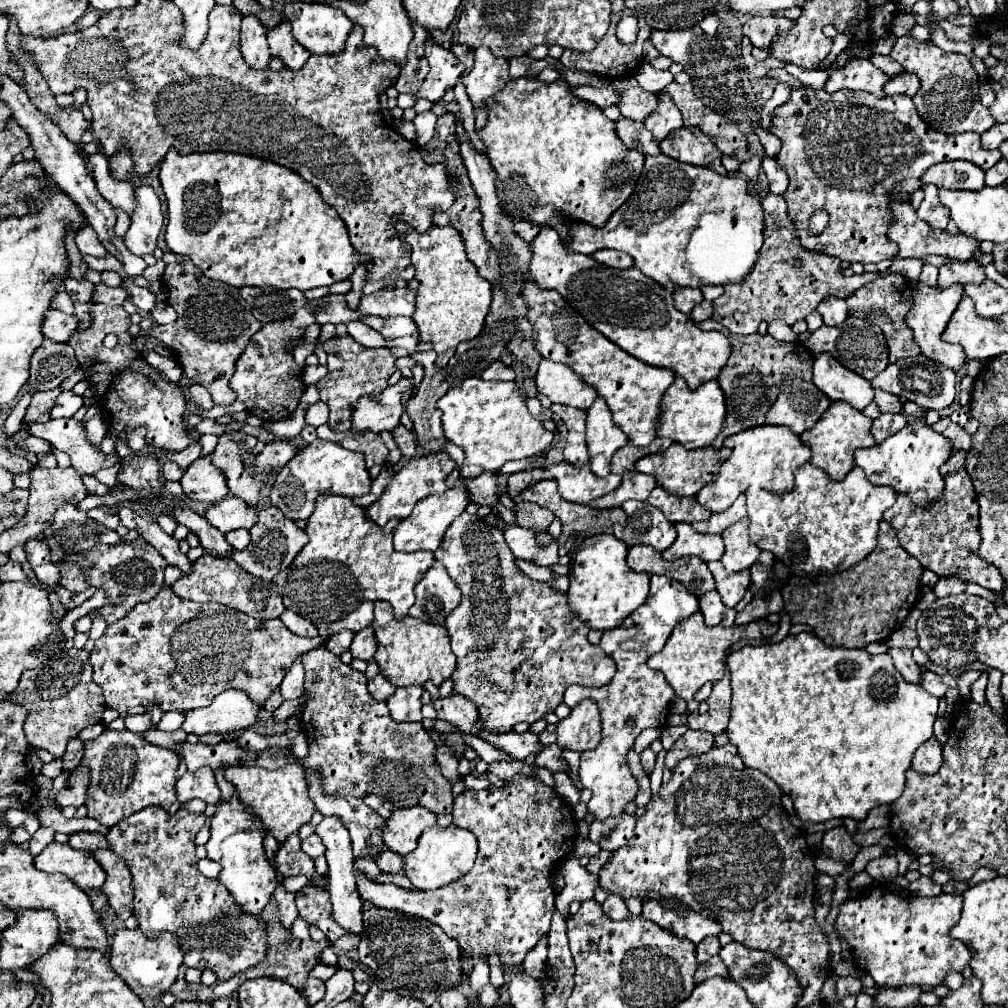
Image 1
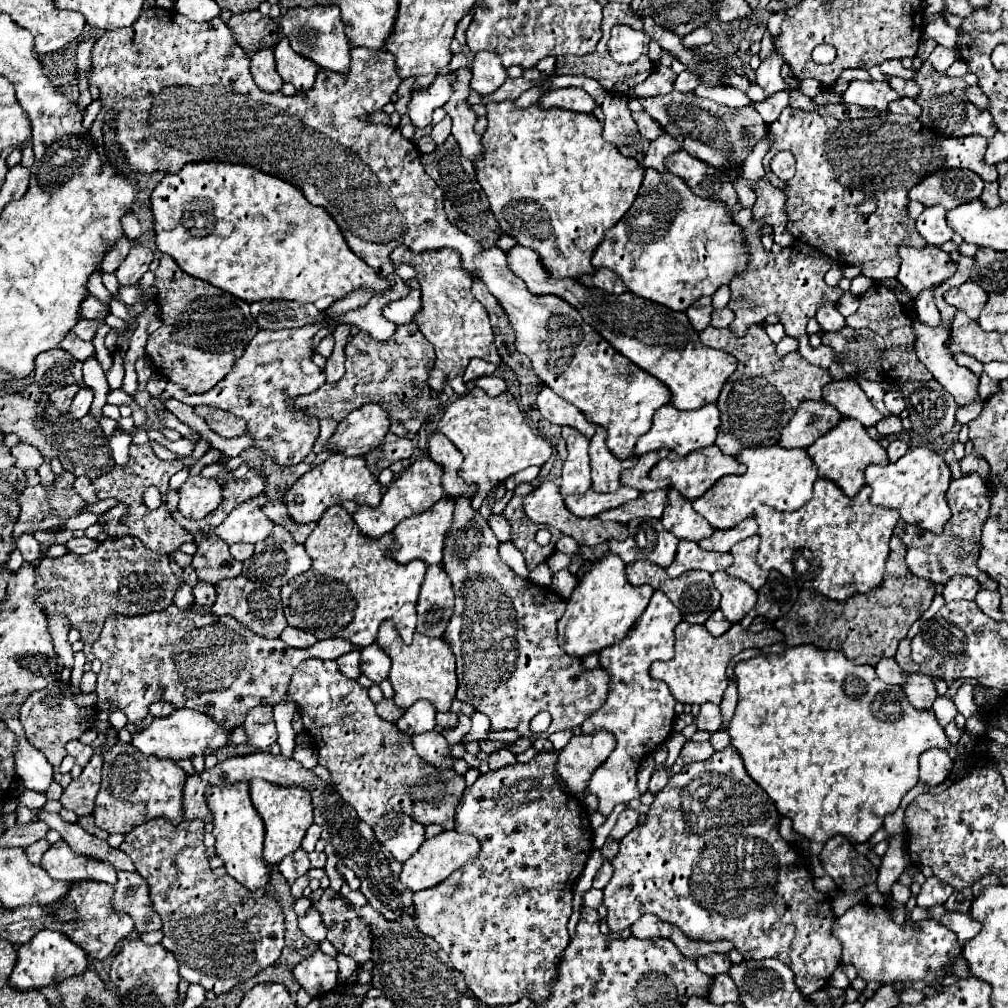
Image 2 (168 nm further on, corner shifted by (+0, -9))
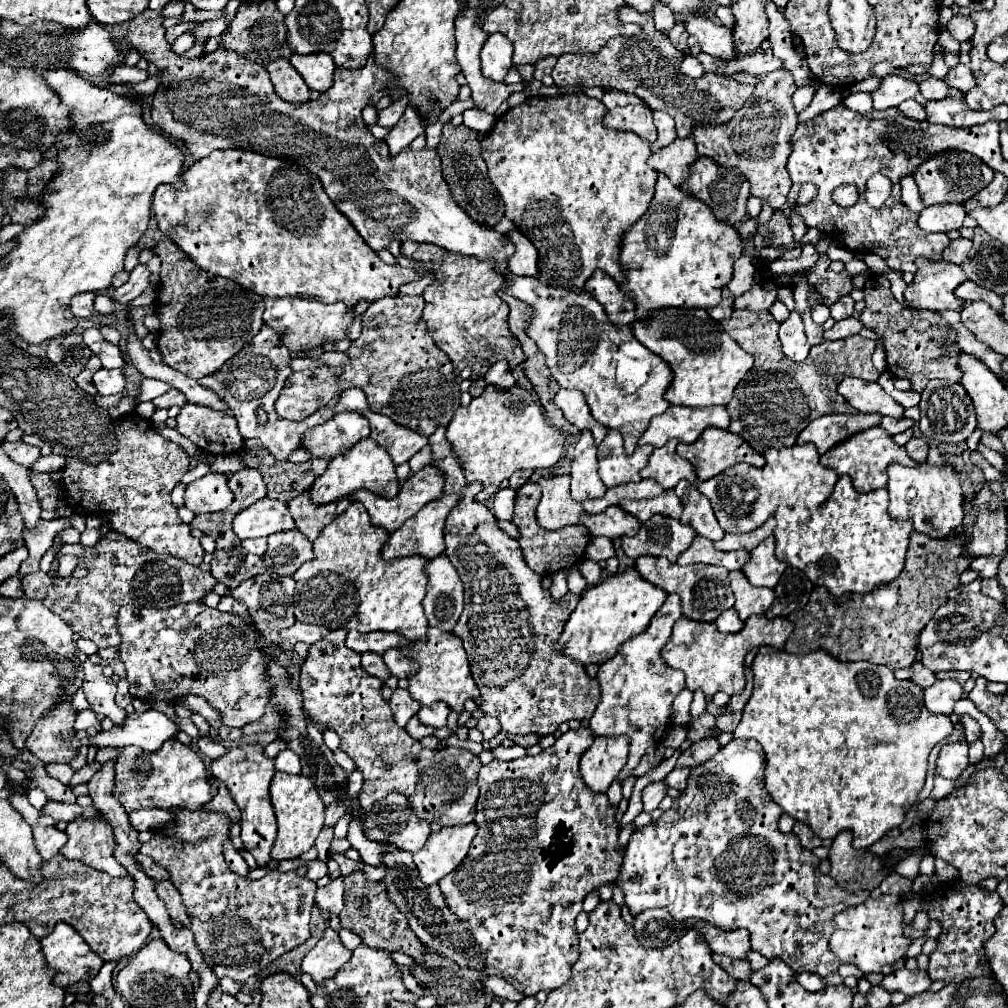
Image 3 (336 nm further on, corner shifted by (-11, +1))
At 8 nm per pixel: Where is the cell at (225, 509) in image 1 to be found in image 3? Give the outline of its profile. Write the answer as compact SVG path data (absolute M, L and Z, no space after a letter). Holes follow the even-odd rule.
M269 497L253 503L233 519L233 531L239 535L239 539L267 537L293 527L295 523L287 505Z

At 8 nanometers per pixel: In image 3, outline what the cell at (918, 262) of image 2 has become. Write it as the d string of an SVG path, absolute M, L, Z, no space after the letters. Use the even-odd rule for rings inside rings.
M917 259L917 275L905 289L905 301L911 309L929 311L961 311L963 303L953 295L953 291L967 279L961 265L947 261Z

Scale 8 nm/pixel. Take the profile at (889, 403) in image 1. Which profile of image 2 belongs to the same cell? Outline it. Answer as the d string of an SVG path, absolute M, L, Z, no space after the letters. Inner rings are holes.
M888 415L884 419L880 419L876 423L876 429L880 435L894 435L894 433L902 433L904 427L902 427L902 419L898 415Z

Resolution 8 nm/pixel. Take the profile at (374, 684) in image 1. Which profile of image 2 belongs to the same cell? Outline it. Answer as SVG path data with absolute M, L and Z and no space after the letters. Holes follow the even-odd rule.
M386 697L380 703L376 703L376 711L386 721L396 721L404 713L392 699L386 699Z

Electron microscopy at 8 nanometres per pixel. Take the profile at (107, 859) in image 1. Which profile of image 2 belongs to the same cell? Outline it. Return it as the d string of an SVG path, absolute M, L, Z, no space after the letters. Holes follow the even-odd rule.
M116 871L116 875L118 875L118 883L112 897L114 911L130 915L134 919L134 929L138 933L160 929L162 921L152 909L148 897L148 883L138 873Z

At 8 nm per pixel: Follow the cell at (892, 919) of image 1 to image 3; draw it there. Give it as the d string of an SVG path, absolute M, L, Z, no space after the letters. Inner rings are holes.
M881 895L879 899L867 899L857 907L849 907L835 917L835 931L829 939L831 951L841 959L841 963L857 965L863 975L879 973L883 965L895 963L905 957L911 939L903 935L903 909L901 899L895 895Z

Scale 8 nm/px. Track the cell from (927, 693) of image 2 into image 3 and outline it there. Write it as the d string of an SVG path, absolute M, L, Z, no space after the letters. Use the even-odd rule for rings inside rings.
M953 679L935 681L929 689L925 689L925 705L931 713L951 715L961 695L963 695L963 687L957 681Z

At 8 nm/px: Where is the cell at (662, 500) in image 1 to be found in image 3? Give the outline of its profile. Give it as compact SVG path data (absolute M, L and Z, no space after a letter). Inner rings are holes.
M681 481L675 487L675 495L683 503L681 523L693 527L697 531L697 535L707 537L711 541L719 541L725 535L723 529L717 525L717 519L713 515L709 499L705 495L701 495L695 485L689 485L687 481Z

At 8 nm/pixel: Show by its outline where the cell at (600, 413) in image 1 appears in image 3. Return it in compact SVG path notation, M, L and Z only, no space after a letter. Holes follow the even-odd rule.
M609 429L607 437L597 449L599 477L605 483L605 487L641 481L639 471L647 465L653 449L655 449L653 445L643 445L643 447L637 447L633 455L627 455L623 451L621 433L617 433L617 429Z

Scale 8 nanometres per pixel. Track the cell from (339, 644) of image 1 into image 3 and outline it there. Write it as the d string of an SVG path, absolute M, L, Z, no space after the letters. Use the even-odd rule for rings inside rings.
M363 653L363 655L361 655L361 667L363 667L367 673L379 677L381 681L387 681L387 679L391 677L387 665L383 663L383 657L377 655L377 653Z

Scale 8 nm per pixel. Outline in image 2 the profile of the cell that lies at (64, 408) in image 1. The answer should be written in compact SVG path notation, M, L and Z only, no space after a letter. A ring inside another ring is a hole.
M80 389L78 395L74 397L72 405L70 405L70 411L68 411L70 419L82 419L88 413L88 409L90 409L92 397L94 397L92 389Z

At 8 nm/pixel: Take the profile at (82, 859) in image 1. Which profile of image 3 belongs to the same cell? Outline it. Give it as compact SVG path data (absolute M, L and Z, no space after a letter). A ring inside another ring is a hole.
M83 815L67 823L65 833L69 841L63 845L61 855L77 859L93 869L101 869L113 877L125 877L127 871L113 857L113 829L103 817L85 819Z

